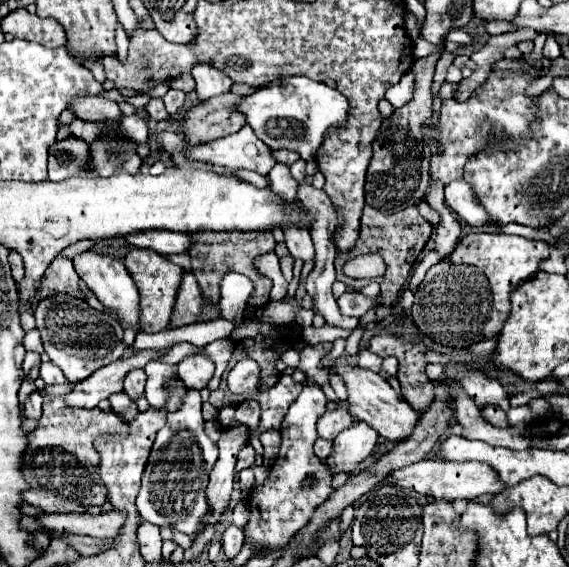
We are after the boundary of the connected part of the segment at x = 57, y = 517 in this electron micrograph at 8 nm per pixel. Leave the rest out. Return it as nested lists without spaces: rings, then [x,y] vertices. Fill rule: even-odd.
[[[67,512],[67,514],[41,514],[35,518],[49,530],[57,532],[73,532],[73,534],[87,534],[93,538],[113,538],[117,536],[121,522],[125,522],[125,512],[101,512],[101,514],[89,514],[89,512]]]

